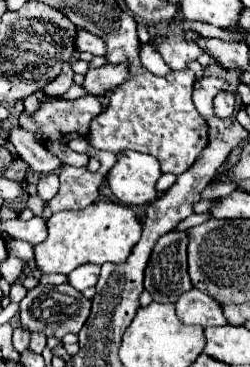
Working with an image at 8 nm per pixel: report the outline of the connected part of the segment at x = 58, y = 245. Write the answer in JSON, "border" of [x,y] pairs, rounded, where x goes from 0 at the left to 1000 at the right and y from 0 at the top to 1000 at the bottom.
{"border":[[[384,548],[320,575],[240,575],[192,602],[192,646],[136,673],[136,711],[160,744],[272,749],[336,717],[488,717],[520,695],[536,662],[552,662],[560,602],[504,559],[448,548]]]}

